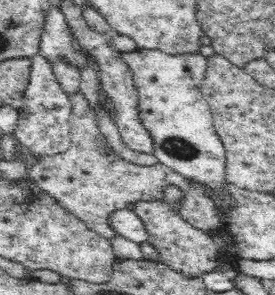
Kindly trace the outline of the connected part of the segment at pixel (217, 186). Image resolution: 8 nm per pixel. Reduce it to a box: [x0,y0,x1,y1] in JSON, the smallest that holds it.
[121,48,233,208]

